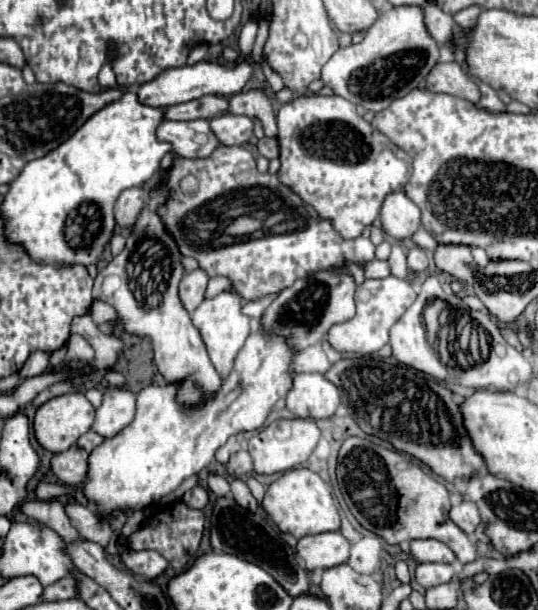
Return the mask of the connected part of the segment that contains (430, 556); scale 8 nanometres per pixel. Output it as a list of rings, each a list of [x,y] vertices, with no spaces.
[[[414,539],[410,543],[410,555],[418,563],[454,563],[456,555],[448,545],[436,539]]]

